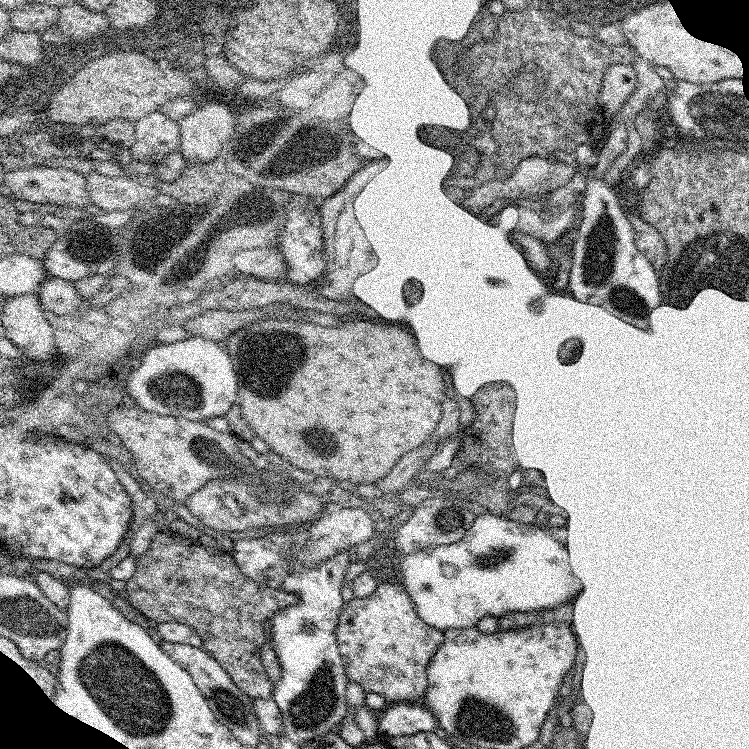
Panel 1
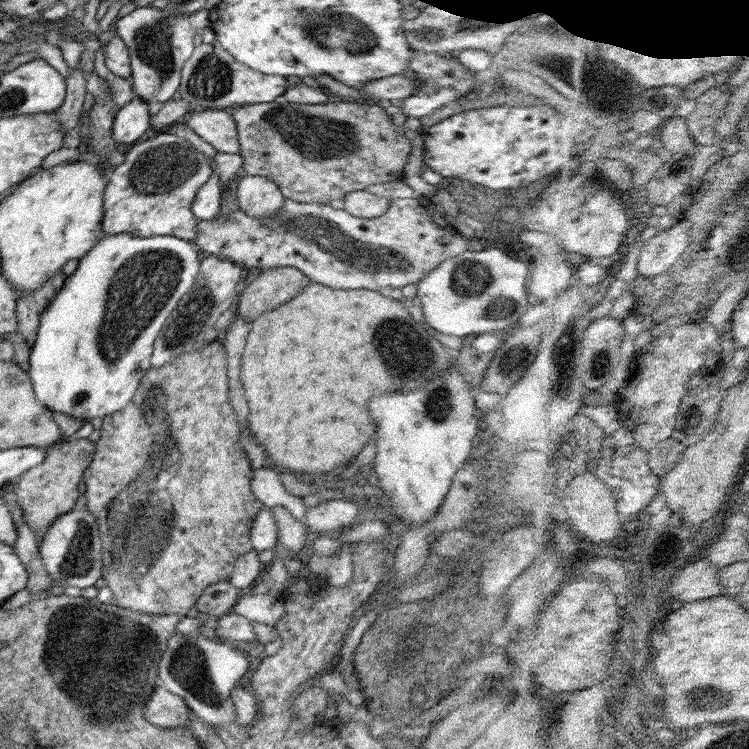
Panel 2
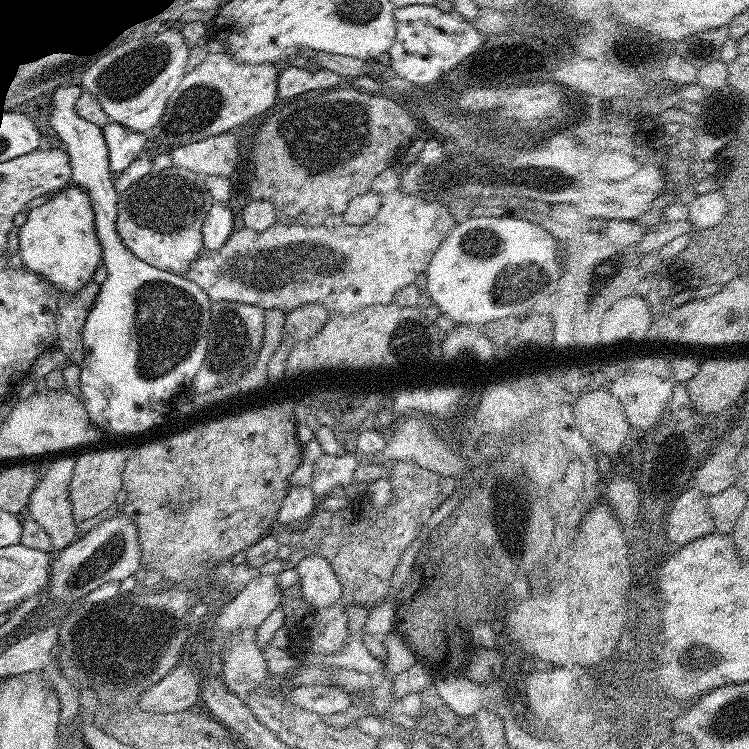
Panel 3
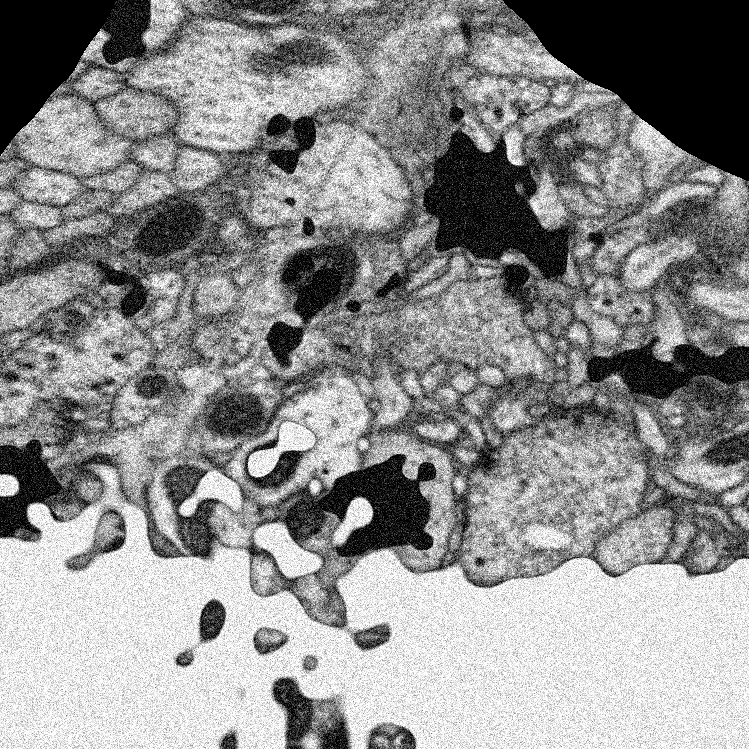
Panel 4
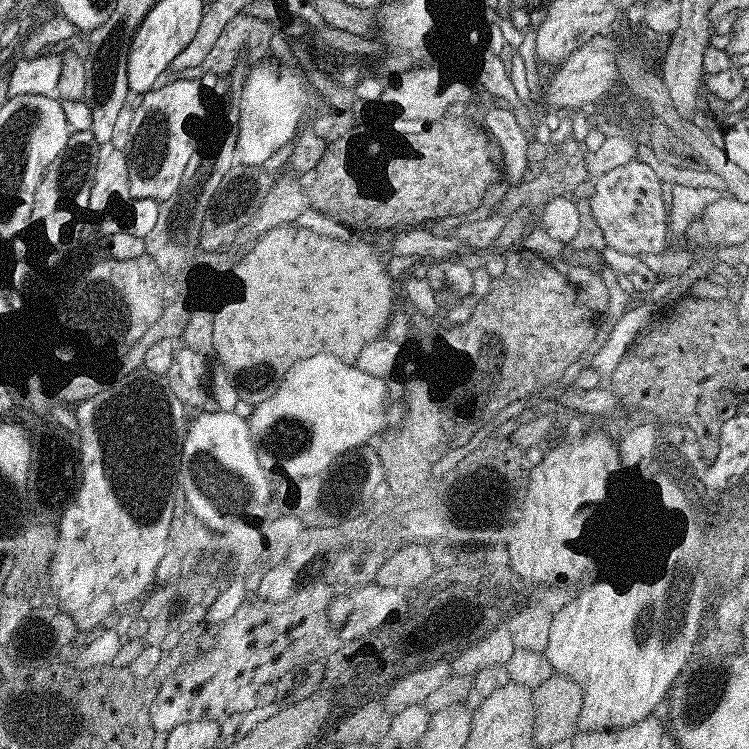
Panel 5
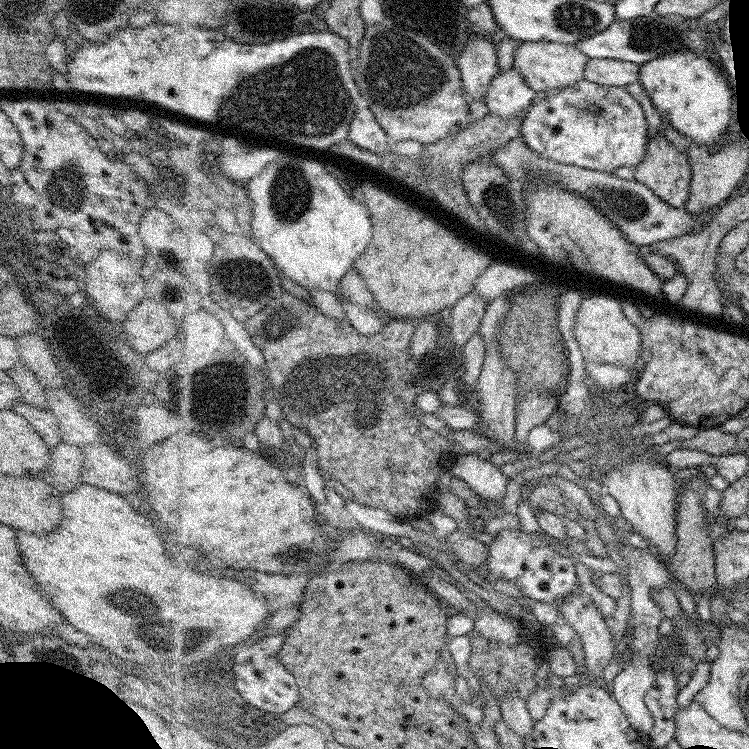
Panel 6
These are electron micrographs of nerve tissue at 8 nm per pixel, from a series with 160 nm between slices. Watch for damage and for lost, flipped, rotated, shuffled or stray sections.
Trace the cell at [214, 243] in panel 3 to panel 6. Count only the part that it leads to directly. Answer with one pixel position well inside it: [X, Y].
[506, 94]

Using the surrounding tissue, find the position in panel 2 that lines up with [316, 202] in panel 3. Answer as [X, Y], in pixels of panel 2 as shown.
[315, 187]

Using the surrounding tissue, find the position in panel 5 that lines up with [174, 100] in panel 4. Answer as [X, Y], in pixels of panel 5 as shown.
[565, 708]

